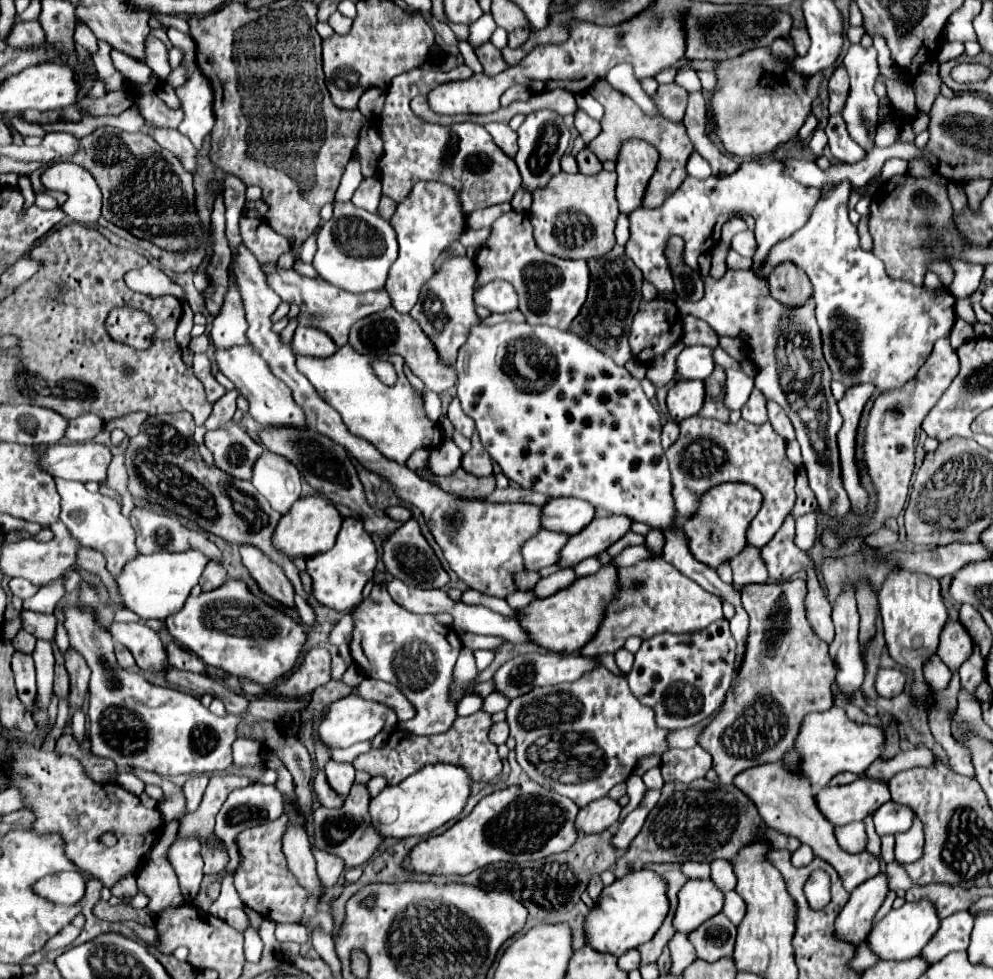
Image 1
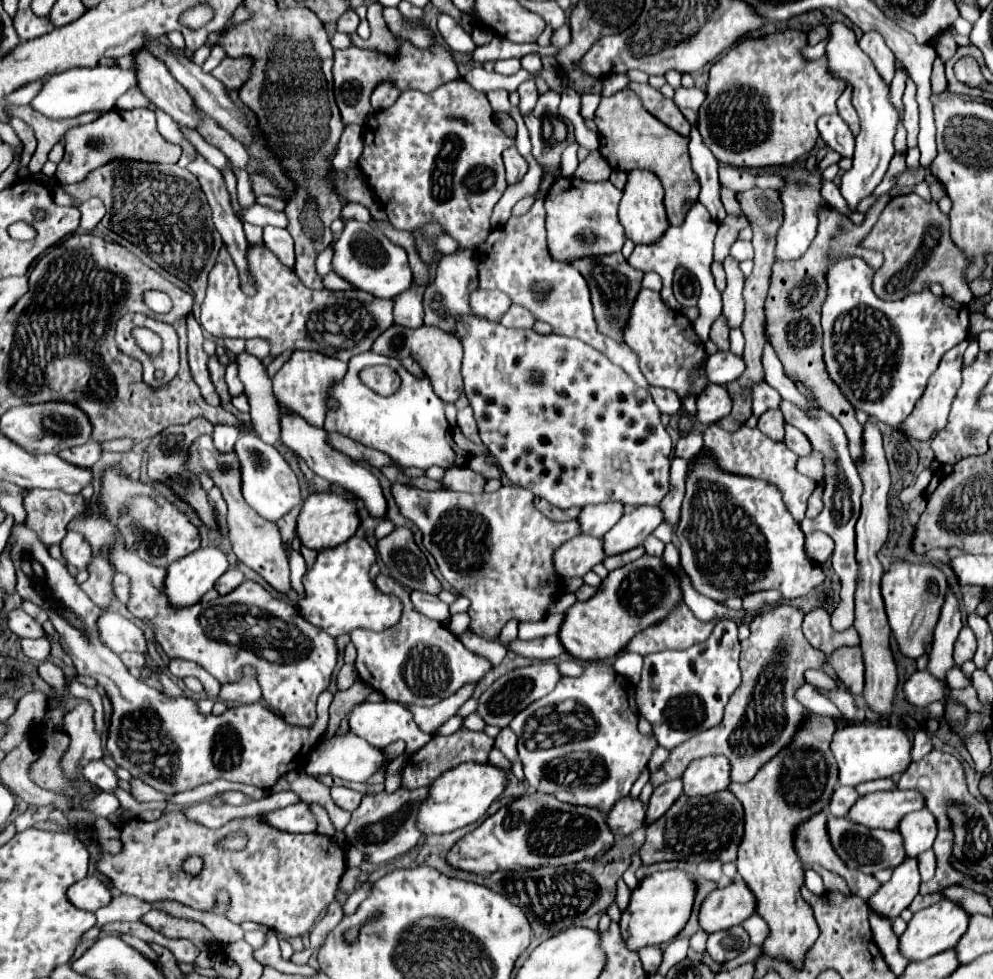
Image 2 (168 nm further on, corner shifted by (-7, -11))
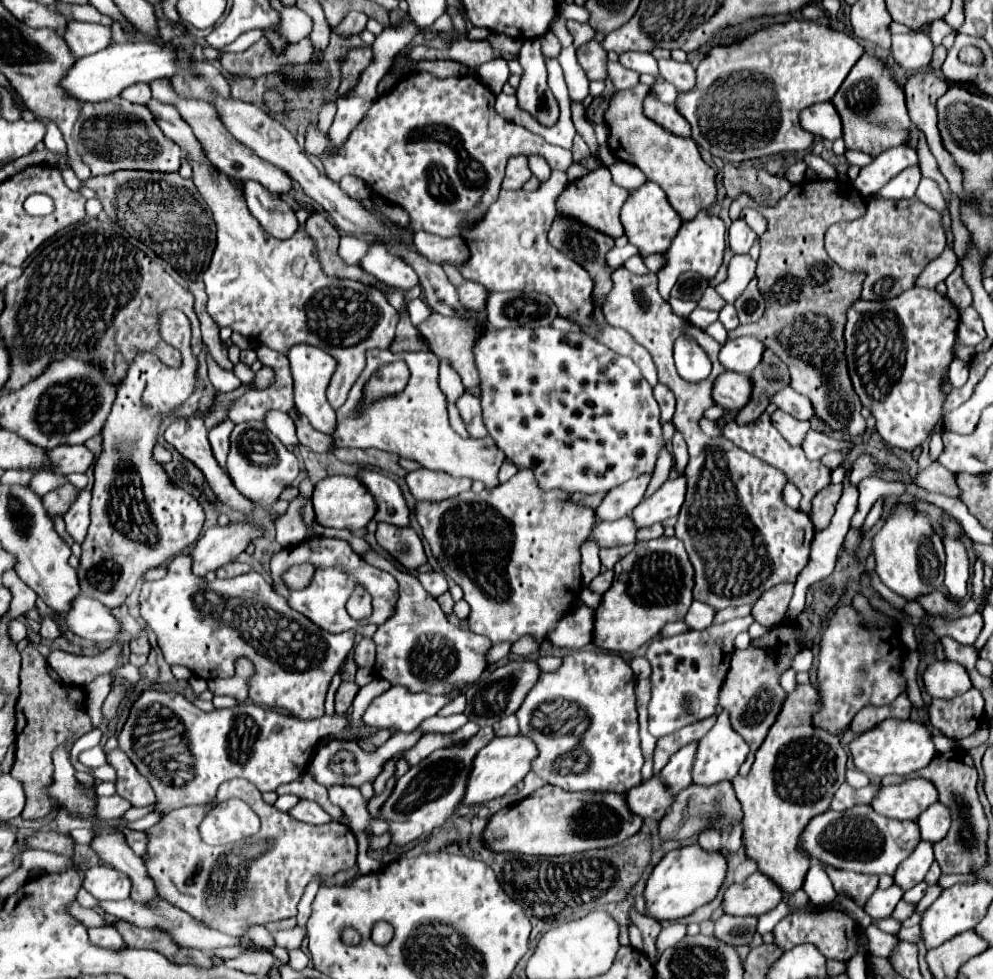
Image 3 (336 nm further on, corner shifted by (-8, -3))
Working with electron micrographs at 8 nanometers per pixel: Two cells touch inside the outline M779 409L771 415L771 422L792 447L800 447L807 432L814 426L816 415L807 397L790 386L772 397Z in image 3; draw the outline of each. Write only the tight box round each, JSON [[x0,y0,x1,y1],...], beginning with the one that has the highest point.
[[772,386,816,422],[771,409,814,447]]

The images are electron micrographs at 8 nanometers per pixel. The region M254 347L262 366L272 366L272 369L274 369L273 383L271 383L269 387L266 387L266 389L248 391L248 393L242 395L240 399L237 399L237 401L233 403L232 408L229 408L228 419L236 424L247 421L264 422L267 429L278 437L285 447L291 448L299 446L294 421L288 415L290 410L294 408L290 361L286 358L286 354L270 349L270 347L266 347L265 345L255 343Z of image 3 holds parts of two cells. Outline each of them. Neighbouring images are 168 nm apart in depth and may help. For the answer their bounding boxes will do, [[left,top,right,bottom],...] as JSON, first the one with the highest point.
[[228,343,294,424],[264,410,299,447]]

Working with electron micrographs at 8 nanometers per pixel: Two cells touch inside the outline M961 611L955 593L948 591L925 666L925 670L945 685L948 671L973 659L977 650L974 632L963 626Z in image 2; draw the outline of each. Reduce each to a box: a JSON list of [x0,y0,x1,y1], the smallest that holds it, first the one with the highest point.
[[925,591,963,685],[953,626,977,666]]

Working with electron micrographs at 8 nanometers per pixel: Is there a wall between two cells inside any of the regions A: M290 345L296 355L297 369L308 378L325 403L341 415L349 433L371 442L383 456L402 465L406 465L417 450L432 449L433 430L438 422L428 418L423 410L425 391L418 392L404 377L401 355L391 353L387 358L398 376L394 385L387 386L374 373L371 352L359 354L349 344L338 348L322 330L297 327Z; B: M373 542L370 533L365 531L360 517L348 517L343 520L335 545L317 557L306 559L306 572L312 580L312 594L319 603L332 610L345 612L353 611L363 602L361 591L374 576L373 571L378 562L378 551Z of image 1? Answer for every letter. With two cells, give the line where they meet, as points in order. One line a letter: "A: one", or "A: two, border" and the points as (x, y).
A: two, border (338, 348), (327, 357), (296, 355)
B: one

